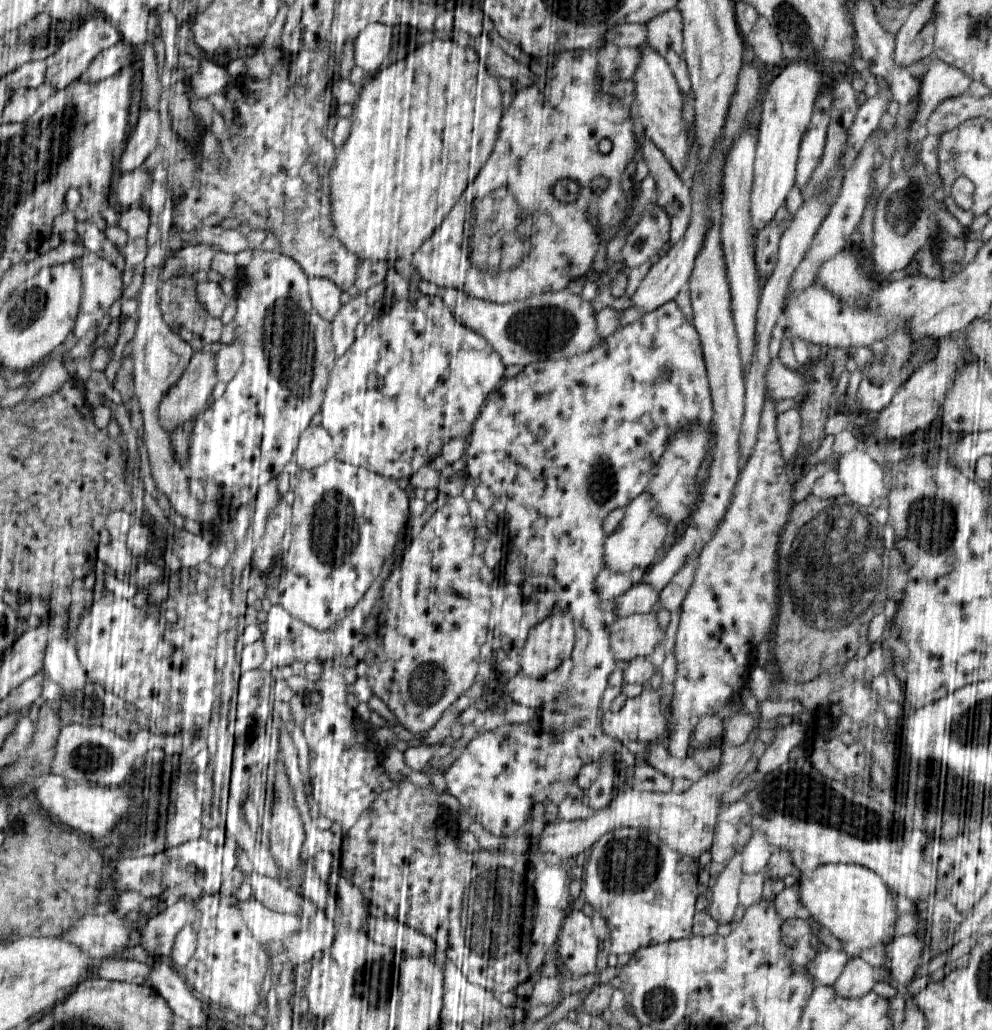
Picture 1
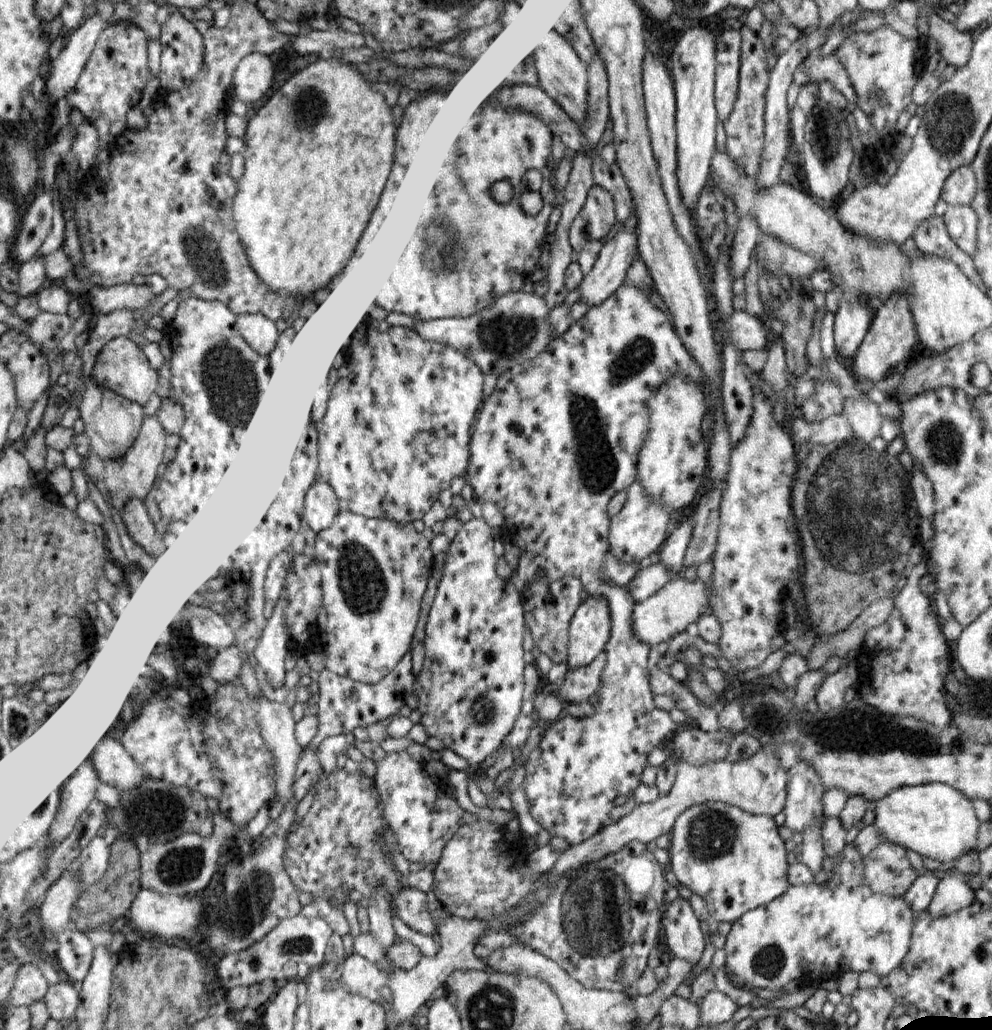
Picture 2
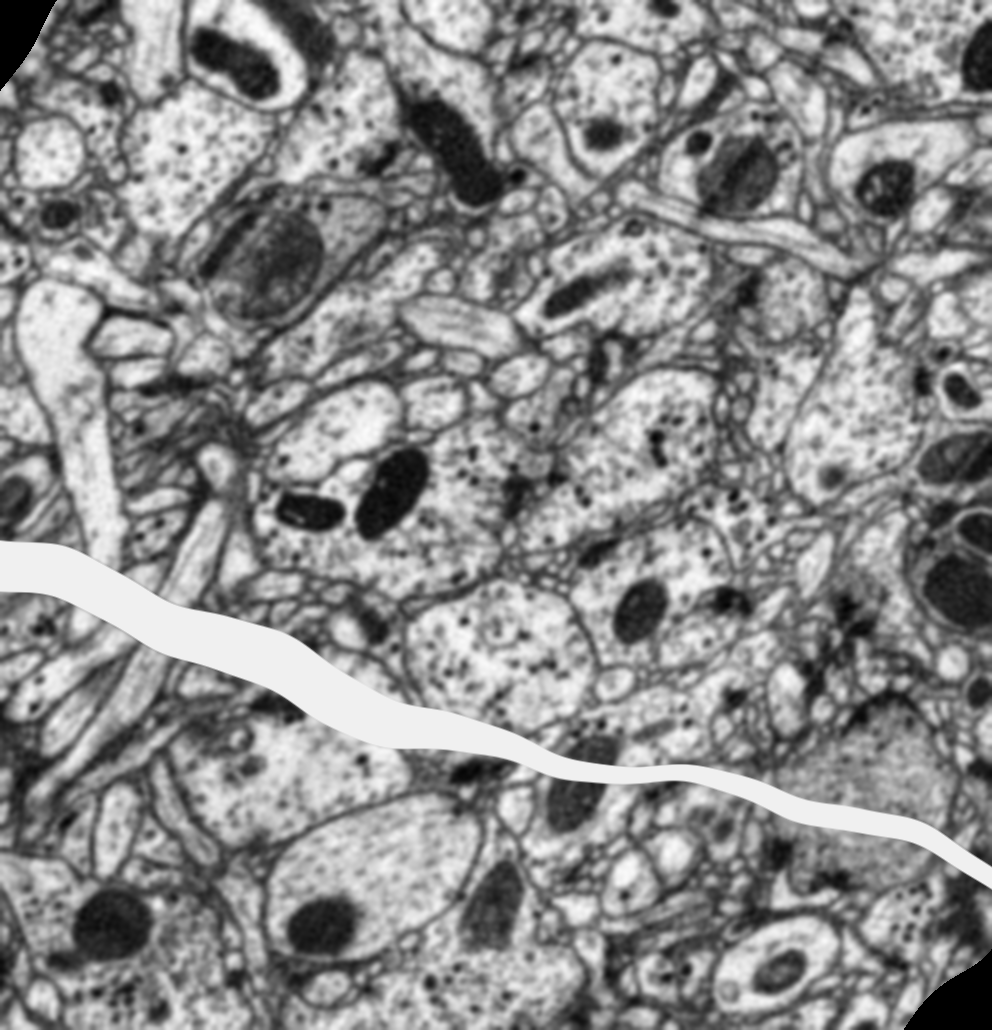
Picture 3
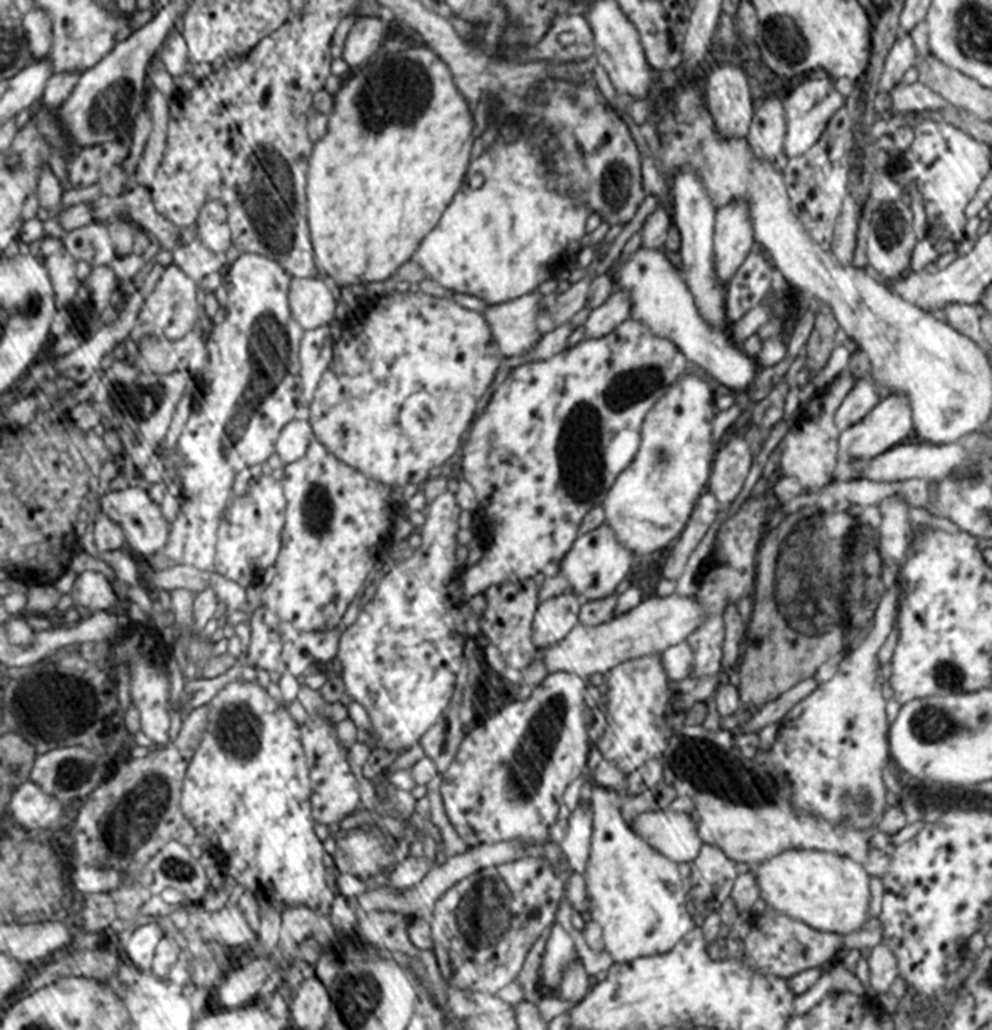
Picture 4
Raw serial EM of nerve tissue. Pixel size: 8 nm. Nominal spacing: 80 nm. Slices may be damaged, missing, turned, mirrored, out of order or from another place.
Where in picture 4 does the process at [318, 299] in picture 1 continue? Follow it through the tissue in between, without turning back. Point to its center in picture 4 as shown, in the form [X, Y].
[312, 305]

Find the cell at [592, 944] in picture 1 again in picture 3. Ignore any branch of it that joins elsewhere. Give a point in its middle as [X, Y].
[698, 80]

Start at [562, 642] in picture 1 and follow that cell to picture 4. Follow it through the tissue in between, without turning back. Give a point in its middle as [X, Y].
[557, 616]

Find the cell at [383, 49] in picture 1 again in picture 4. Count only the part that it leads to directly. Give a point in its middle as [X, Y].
[364, 39]

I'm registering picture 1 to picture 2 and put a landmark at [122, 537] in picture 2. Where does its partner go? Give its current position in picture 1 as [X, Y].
[140, 468]

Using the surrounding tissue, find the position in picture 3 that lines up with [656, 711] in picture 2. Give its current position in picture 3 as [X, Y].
[542, 262]

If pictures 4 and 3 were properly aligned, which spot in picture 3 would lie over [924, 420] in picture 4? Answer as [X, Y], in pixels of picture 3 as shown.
[100, 319]

